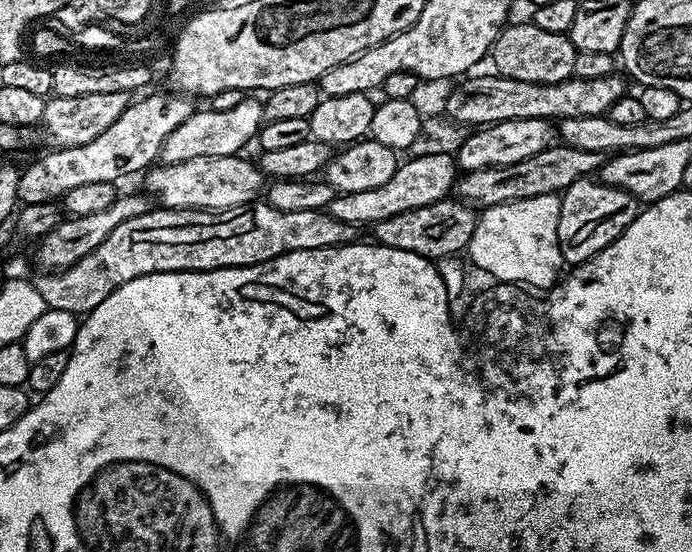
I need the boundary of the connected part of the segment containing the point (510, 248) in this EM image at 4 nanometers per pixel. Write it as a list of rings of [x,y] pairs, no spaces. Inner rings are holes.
[[[559,195],[511,200],[508,204],[485,208],[477,215],[466,256],[486,275],[493,276],[493,281],[519,284],[532,290],[551,289],[566,268],[564,255],[558,246],[559,213]]]

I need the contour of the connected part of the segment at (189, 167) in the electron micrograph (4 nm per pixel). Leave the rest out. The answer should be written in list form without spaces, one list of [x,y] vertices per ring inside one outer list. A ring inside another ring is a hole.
[[[243,155],[211,156],[210,158],[190,158],[181,164],[164,164],[151,169],[143,177],[149,193],[160,196],[159,203],[165,208],[242,208],[253,203],[266,183],[266,177],[255,163],[243,160]]]

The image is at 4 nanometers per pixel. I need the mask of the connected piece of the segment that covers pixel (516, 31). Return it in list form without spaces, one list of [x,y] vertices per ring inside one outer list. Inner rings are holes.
[[[531,22],[525,24],[509,23],[490,49],[490,61],[499,75],[514,78],[518,82],[538,82],[539,84],[557,84],[571,80],[574,76],[574,58],[576,48],[565,34],[550,34],[550,30],[538,30]]]

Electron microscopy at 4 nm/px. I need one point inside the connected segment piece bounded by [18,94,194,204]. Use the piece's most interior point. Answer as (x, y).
(134, 142)

